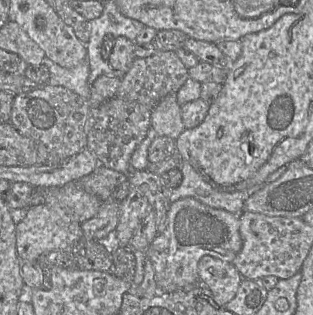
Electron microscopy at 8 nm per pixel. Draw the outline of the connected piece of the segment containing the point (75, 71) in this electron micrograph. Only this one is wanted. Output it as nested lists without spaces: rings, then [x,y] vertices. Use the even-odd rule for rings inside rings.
[[[88,54],[83,62],[73,68],[61,67],[47,57],[43,59],[43,64],[50,70],[49,85],[65,87],[84,99],[89,100],[91,90],[88,83],[90,73]]]

